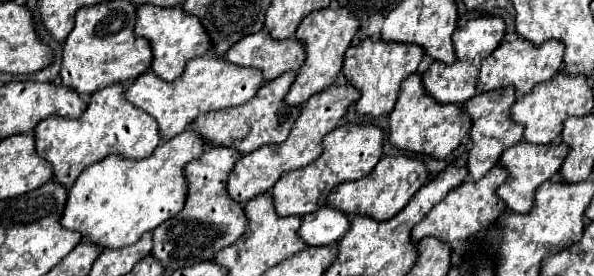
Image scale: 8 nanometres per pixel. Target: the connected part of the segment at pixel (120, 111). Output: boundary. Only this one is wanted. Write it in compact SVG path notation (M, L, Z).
M116 82L114 86L94 92L86 112L80 118L68 120L62 116L50 116L34 128L36 150L54 166L56 182L72 186L86 166L100 162L110 154L122 154L126 158L140 160L156 150L156 146L162 142L162 136L158 134L158 122L154 122L154 118L150 118L150 114L144 110L130 106L130 102L124 100L124 92L126 86Z

